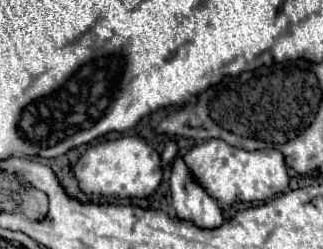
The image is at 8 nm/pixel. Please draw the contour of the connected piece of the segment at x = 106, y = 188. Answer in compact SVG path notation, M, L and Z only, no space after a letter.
M126 135L120 139L92 145L76 163L74 175L80 181L82 191L108 195L108 197L146 197L156 191L162 181L160 153L140 135Z

